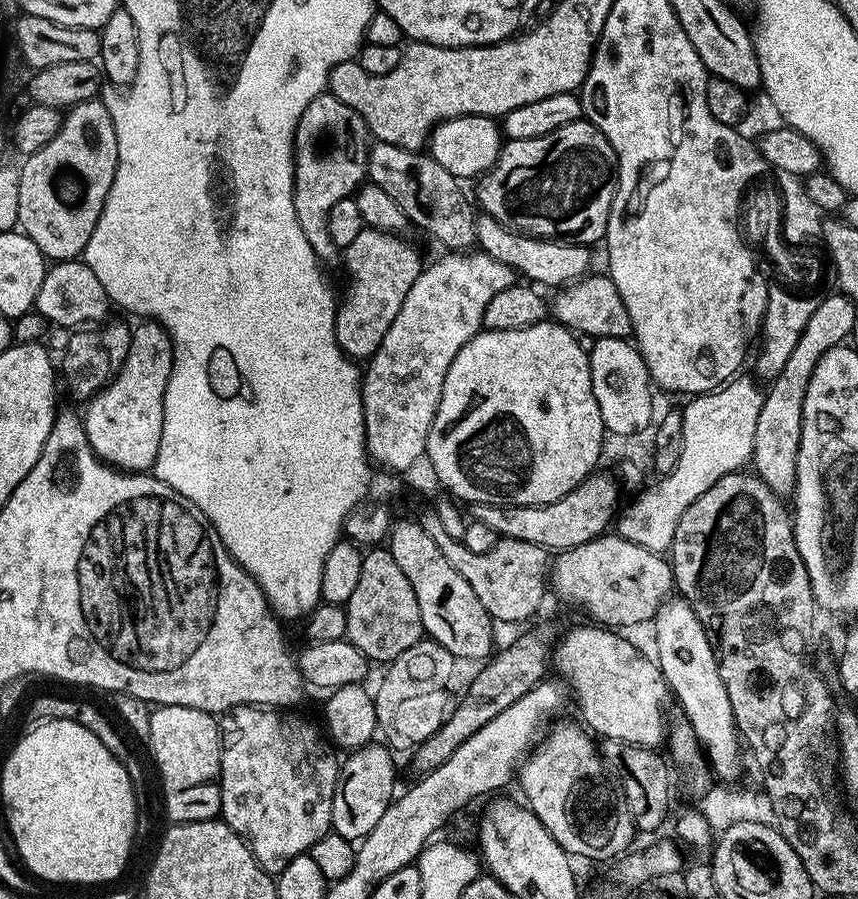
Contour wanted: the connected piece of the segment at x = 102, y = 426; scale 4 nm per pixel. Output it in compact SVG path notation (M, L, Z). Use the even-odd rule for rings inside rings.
M148 318L132 328L130 354L126 354L126 362L111 384L102 392L96 393L87 401L85 412L82 412L84 433L90 442L92 452L105 464L121 472L147 473L155 465L158 458L158 446L162 442L162 422L164 421L164 395L172 369L172 340L168 331L155 320Z

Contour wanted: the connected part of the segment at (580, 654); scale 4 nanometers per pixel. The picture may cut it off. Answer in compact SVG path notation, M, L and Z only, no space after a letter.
M591 626L592 628L572 628L568 633L559 637L558 643L553 651L550 661L551 667L554 669L555 675L559 677L561 681L570 689L571 695L574 697L574 704L580 707L579 719L583 721L585 725L597 737L604 736L605 741L626 742L627 744L633 744L634 746L642 746L643 748L659 749L666 740L666 719L664 720L664 707L667 706L668 700L670 704L670 693L668 691L668 684L664 680L664 676L660 672L660 665L656 663L655 659L651 655L648 656L644 652L639 652L630 641L627 640L627 635L621 634L619 631L603 626Z

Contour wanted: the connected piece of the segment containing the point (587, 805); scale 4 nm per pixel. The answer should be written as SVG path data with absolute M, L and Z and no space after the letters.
M561 719L559 722L553 723L551 727L543 733L542 739L537 743L536 747L528 753L527 760L520 765L518 769L518 784L520 780L520 788L524 791L523 799L526 801L527 807L531 808L534 815L539 818L542 822L542 826L546 826L546 830L550 830L550 834L558 842L558 846L562 846L564 851L568 853L569 856L573 858L579 858L581 856L584 860L609 860L609 862L615 861L617 858L625 855L633 847L632 839L638 836L638 829L634 821L632 820L632 815L628 809L628 803L625 802L623 795L618 791L617 785L612 784L608 781L608 776L604 773L604 768L606 770L605 761L602 759L601 749L596 748L597 741L594 739L593 733L589 731L583 723L577 722L575 719L564 720Z

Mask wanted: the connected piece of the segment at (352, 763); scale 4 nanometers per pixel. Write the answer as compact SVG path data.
M380 742L364 744L345 756L348 757L343 757L340 776L336 779L331 831L347 840L359 842L366 834L370 834L370 830L374 830L374 826L382 819L382 814L386 814L386 810L392 805L397 791L396 764L392 761L392 748Z

